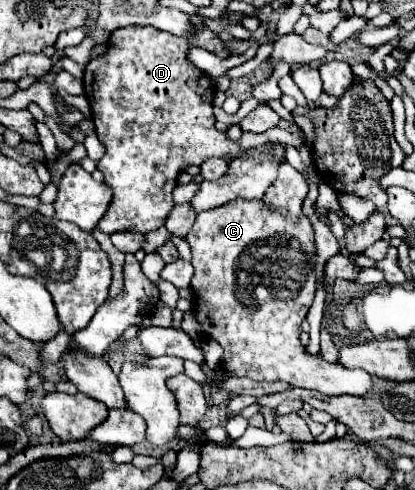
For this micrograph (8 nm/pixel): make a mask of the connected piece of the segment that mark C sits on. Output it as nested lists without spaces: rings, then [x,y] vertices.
[[[233,200],[225,206],[219,206],[217,210],[197,214],[197,220],[185,238],[189,238],[193,252],[191,264],[195,274],[191,288],[197,296],[195,318],[201,324],[205,336],[215,338],[223,346],[223,368],[229,370],[231,376],[247,376],[259,382],[283,380],[291,386],[315,390],[327,396],[365,396],[373,390],[371,376],[365,370],[349,370],[341,364],[331,364],[321,356],[311,356],[301,344],[301,322],[305,320],[313,302],[317,282],[317,250],[313,226],[305,214],[293,222],[285,210],[273,210],[261,200]]]

